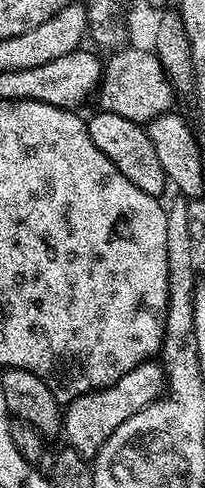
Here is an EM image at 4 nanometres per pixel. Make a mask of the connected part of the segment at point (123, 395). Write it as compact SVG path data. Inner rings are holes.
M151 359L128 371L128 375L120 375L116 383L74 398L64 409L64 437L67 437L68 445L84 458L93 459L103 447L105 440L126 419L162 396L165 384L166 376L161 364Z

